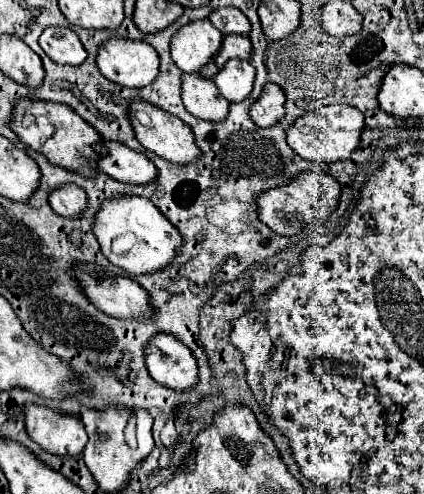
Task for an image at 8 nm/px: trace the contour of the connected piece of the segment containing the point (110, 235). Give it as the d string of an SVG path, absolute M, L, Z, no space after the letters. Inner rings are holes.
M125 194L101 202L95 214L93 234L99 242L101 254L111 264L131 274L151 274L153 270L165 268L175 258L177 248L183 244L181 234L151 200Z

